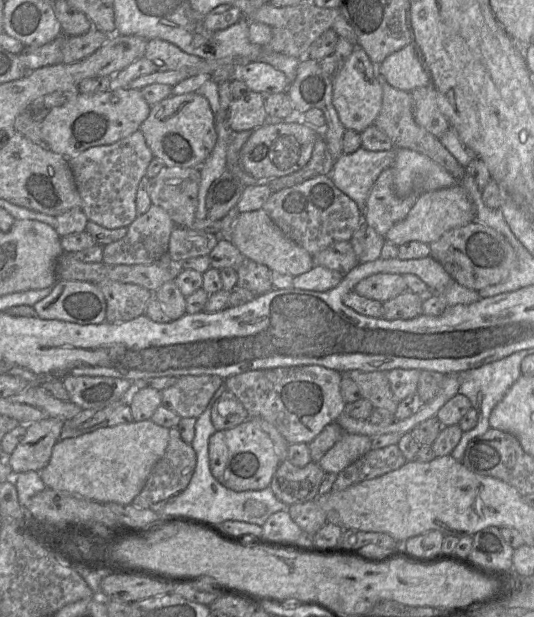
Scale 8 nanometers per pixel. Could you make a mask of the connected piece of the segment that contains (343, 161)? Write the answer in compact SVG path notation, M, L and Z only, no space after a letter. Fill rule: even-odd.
M360 147L334 161L329 176L338 189L356 202L362 221L369 193L381 172L392 166L396 149L370 151Z

